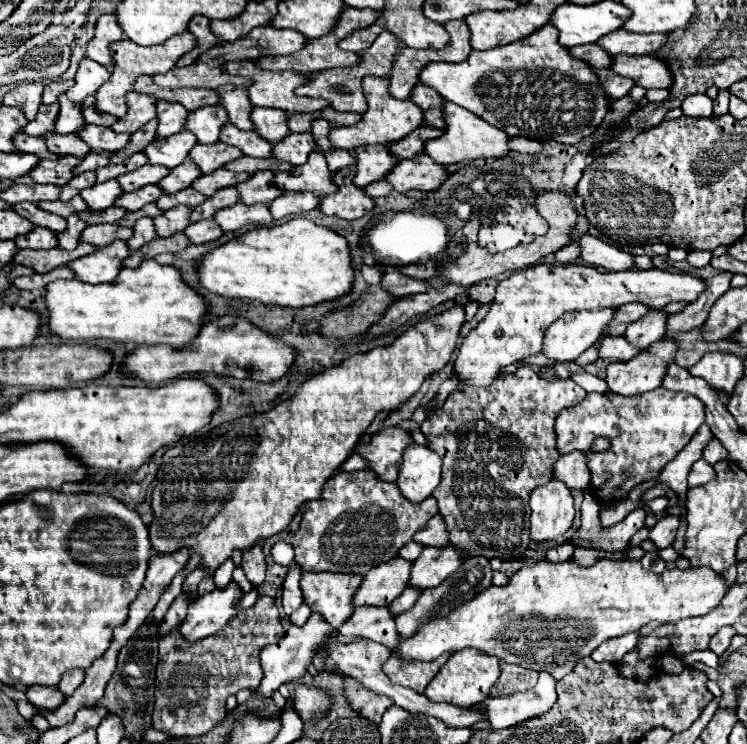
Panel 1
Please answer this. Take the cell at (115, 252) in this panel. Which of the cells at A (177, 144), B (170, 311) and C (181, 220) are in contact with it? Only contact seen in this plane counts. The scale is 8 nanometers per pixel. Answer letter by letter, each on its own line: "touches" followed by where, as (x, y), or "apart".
A: apart
B: touches (98, 283)
C: apart

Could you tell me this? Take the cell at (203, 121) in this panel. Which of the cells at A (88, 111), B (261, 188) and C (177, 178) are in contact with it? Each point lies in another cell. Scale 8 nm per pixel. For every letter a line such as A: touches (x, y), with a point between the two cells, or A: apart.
A: apart
B: apart
C: apart

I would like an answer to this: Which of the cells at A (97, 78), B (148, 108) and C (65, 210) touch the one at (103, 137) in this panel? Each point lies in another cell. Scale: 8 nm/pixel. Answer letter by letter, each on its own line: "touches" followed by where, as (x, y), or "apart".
A: apart
B: touches (119, 132)
C: apart

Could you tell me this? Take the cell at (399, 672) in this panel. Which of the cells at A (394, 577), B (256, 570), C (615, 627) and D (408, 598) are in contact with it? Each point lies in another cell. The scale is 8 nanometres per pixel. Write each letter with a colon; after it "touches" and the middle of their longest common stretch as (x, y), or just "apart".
A: apart
B: apart
C: touches (417, 661)
D: apart

